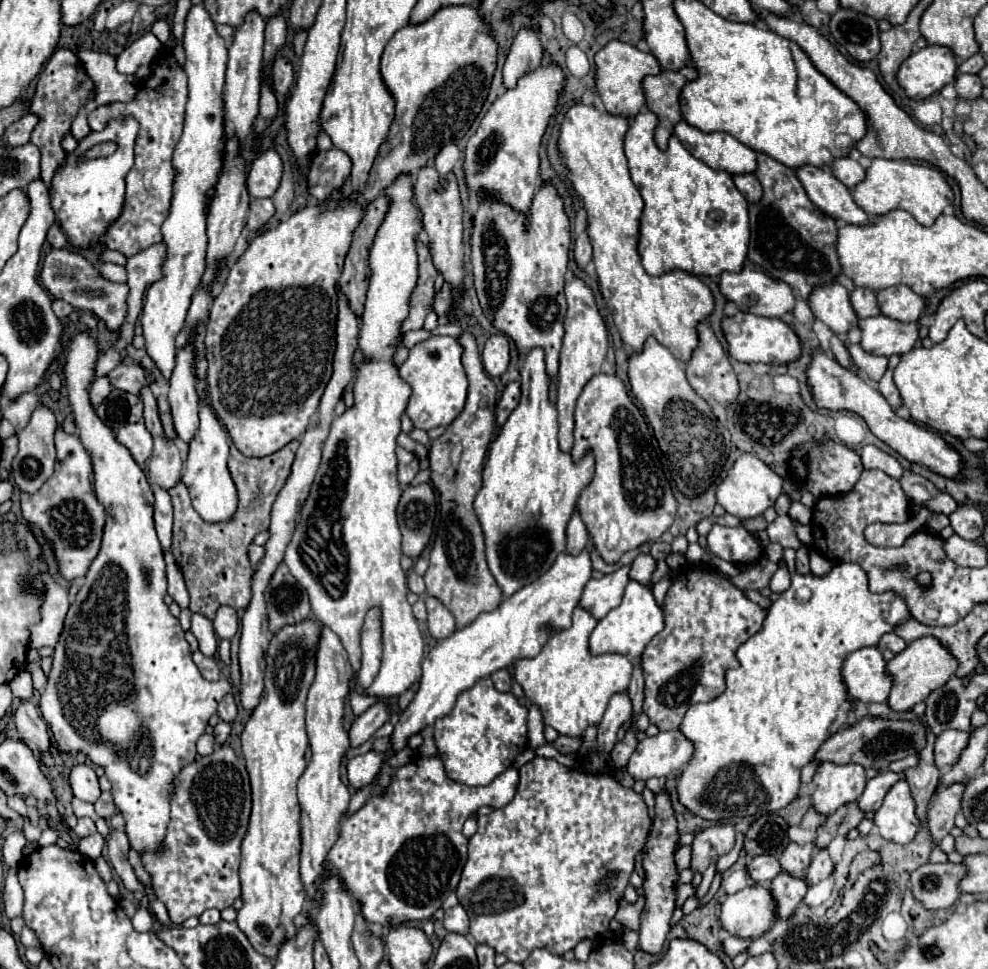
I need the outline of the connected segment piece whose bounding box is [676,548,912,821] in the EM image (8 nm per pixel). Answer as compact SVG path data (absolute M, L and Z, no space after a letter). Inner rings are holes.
M792 548L784 549L783 559L785 560L788 570L791 575L791 585L788 591L784 591L774 603L772 607L768 609L768 617L764 619L764 625L762 629L752 635L746 643L742 643L736 651L736 657L740 661L740 667L736 669L728 669L726 671L726 691L716 697L714 701L710 703L698 703L698 705L692 705L688 711L686 711L686 717L680 725L680 731L694 743L694 757L692 761L686 765L686 769L682 771L680 779L678 779L678 797L680 797L680 803L694 815L700 815L704 819L710 819L710 821L732 821L732 819L738 819L738 817L746 817L746 815L754 815L758 809L760 811L778 811L782 807L786 807L796 795L798 795L798 789L800 789L800 771L802 767L814 759L814 755L820 751L822 743L826 739L830 739L838 729L842 729L842 725L846 723L848 719L848 713L852 709L852 703L850 703L850 695L846 695L846 683L842 683L842 663L846 659L846 655L862 649L862 647L876 647L882 639L882 635L894 631L898 625L906 623L912 619L910 615L910 609L906 607L906 601L896 595L894 591L884 591L884 593L872 593L868 589L868 575L866 571L858 565L858 563L840 563L840 565L834 565L830 569L830 573L818 577L818 575L800 575L795 570L795 554L796 551Z

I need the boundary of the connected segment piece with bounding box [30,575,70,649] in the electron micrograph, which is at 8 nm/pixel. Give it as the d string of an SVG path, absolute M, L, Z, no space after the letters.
M42 575L44 583L46 583L46 591L44 591L44 605L42 605L42 621L38 625L30 627L30 645L34 649L40 647L56 647L58 643L58 635L64 627L64 619L66 619L66 611L70 607L68 603L68 593L56 585L56 581L50 575Z

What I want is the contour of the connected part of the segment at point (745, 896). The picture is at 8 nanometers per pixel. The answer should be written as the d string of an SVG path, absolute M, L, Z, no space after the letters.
M752 885L722 901L720 911L722 927L736 937L756 939L772 931L778 925L778 915L774 915L774 897L768 887Z

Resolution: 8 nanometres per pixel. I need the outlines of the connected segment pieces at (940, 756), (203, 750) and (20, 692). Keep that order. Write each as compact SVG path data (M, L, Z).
M946 729L942 731L942 735L936 737L936 765L940 769L948 769L954 767L954 763L958 763L962 751L966 749L966 743L970 741L970 731L954 731L954 729Z
M210 733L202 735L196 747L198 747L198 755L210 755L210 751L214 751L214 737Z
M28 671L18 673L12 681L10 681L10 689L14 693L16 701L28 701L34 695L34 687L32 687L32 677Z

